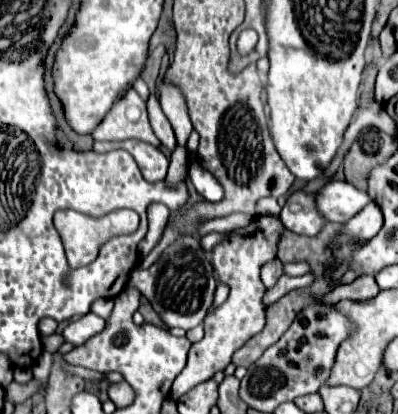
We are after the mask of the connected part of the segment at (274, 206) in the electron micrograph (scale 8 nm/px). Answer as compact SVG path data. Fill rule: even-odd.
M272 196L260 199L258 201L256 210L258 216L263 215L279 216L281 212L281 208L277 200Z

